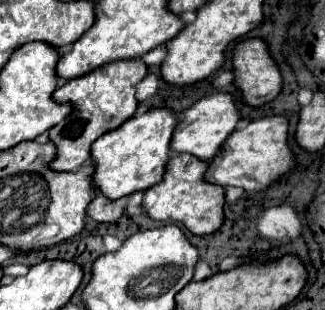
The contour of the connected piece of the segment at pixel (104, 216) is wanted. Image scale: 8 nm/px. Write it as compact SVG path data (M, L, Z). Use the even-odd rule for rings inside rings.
M95 197L87 207L87 215L99 223L113 223L125 213L127 201L129 197L123 197L119 201L107 201L105 197Z

